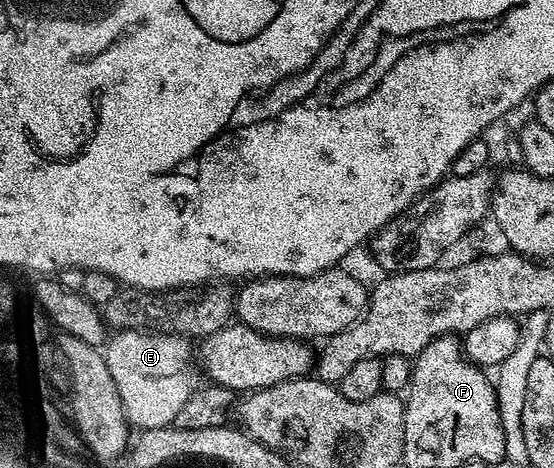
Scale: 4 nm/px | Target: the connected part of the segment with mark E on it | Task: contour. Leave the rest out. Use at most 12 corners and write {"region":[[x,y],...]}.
{"region":[[128,328],[106,360],[144,430],[196,392],[192,340]]}

